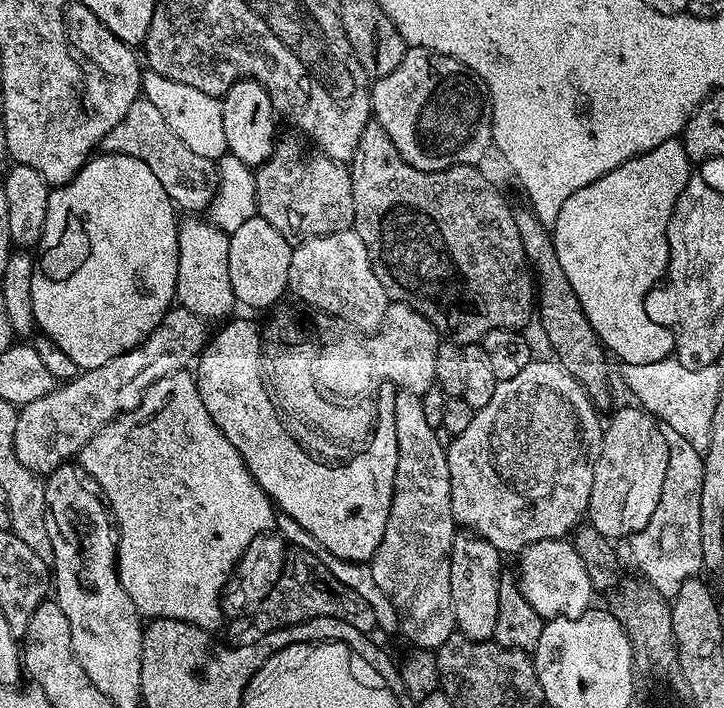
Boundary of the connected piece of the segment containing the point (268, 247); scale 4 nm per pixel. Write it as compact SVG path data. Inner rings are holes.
M255 214L229 235L225 256L229 259L232 293L242 305L266 308L288 290L291 243L270 222Z

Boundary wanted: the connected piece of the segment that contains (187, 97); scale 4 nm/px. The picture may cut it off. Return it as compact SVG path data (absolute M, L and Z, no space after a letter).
M149 68L141 73L141 93L158 109L172 132L198 156L217 162L228 152L225 130L222 127L222 102L219 97L205 94L182 82L174 82Z

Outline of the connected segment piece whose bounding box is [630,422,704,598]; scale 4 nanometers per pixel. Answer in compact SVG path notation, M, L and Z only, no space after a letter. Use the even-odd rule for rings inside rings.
M658 422L658 428L668 445L666 462L668 496L692 496L692 500L664 500L664 504L658 504L644 527L631 536L630 544L632 544L632 560L640 567L639 575L647 581L651 591L665 598L671 598L678 594L678 588L682 586L682 582L693 579L701 571L696 564L704 568L702 523L699 518L704 457L671 426Z

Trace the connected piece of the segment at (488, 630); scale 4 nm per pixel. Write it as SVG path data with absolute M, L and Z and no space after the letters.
M468 532L457 533L452 538L450 556L450 592L451 604L455 607L457 631L472 641L492 640L496 616L498 614L499 579L504 571L501 553L485 539Z

